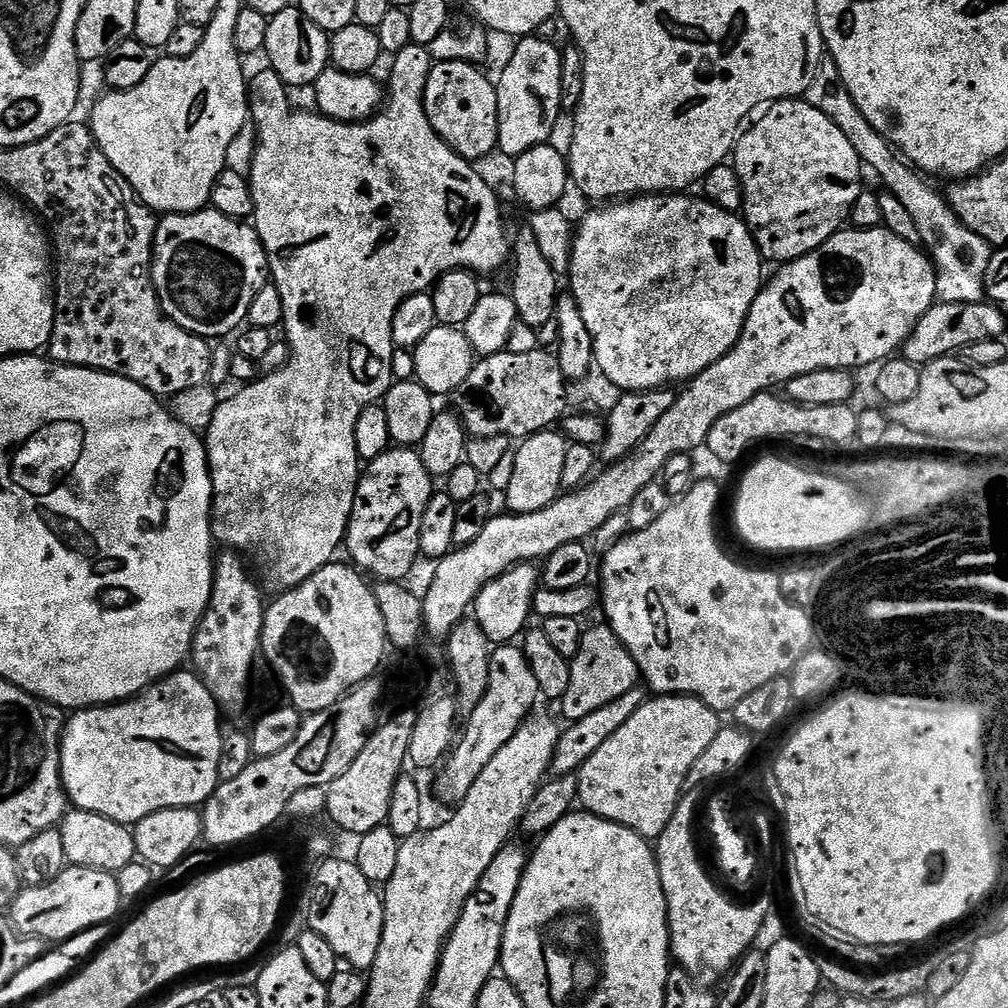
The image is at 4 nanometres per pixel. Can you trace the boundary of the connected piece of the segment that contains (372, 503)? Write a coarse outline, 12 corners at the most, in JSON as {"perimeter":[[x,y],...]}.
{"perimeter":[[392,446],[363,469],[351,563],[400,582],[420,556],[434,478]]}

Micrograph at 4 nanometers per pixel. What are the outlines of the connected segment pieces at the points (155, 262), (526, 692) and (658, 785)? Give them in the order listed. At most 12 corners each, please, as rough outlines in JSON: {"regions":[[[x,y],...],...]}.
{"regions":[[[210,206],[159,217],[160,311],[235,333],[269,280],[251,223]],[[523,647],[492,653],[486,694],[467,717],[436,796],[464,801],[539,696]],[[661,696],[578,773],[583,811],[660,839],[721,717]]]}

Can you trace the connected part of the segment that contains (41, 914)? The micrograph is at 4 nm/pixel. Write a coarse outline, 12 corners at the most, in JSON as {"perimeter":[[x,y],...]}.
{"perimeter":[[65,867],[25,887],[10,919],[21,936],[63,942],[112,922],[113,873]]}

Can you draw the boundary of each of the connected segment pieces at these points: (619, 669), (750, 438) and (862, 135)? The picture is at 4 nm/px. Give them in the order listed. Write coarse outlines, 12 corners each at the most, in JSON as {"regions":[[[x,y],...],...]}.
{"regions":[[[589,627],[570,663],[565,721],[637,687],[618,634]],[[771,391],[730,410],[707,451],[732,464],[755,440],[855,445],[851,403],[802,406]],[[832,56],[802,99],[906,206],[946,304],[981,303],[994,251],[862,118]]]}

